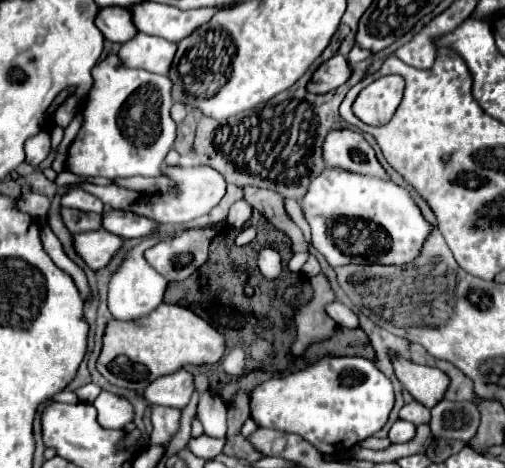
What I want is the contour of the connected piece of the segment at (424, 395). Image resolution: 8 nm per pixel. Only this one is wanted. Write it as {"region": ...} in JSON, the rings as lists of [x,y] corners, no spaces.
{"region":[[[389,352],[389,358],[395,368],[395,376],[411,392],[411,396],[415,400],[433,408],[443,398],[447,384],[449,384],[447,374],[443,374],[437,368],[419,366],[419,364],[411,362],[409,358],[403,358],[395,352]]]}

